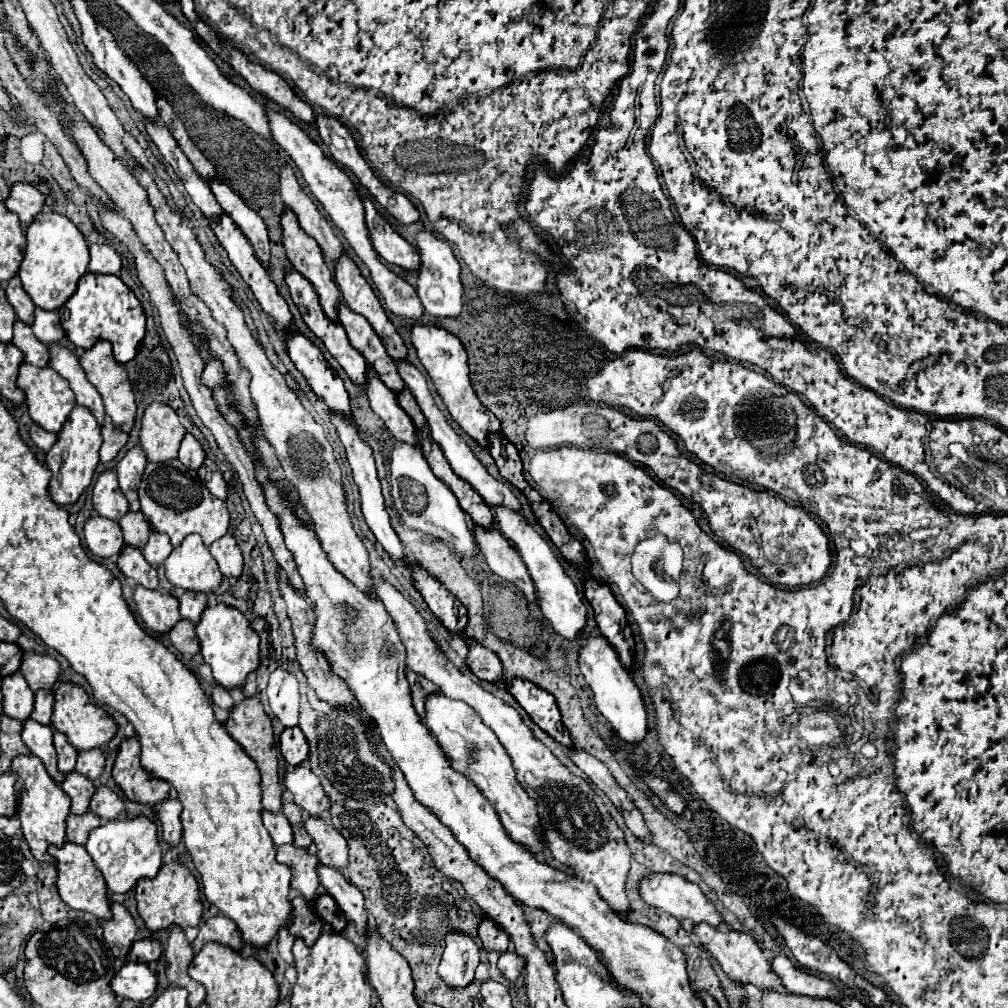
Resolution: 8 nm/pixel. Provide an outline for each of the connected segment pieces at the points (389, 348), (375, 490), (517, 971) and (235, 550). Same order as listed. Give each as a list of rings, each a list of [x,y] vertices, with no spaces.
[[[342,256],[340,262],[336,264],[336,274],[334,280],[342,292],[344,302],[356,312],[362,314],[370,326],[374,328],[374,332],[380,336],[386,352],[396,360],[406,360],[406,346],[404,340],[400,338],[400,334],[396,332],[394,324],[388,320],[382,304],[378,302],[372,286],[362,278],[360,270],[356,268],[356,264],[348,258]]]
[[[330,412],[330,418],[332,418],[332,422],[336,424],[338,436],[340,436],[340,440],[342,440],[342,444],[344,444],[344,448],[346,448],[346,458],[348,458],[348,462],[350,462],[354,482],[356,482],[356,486],[358,486],[358,490],[360,490],[362,514],[364,514],[364,518],[366,518],[368,528],[372,530],[372,534],[376,536],[376,540],[382,544],[382,548],[390,554],[390,558],[392,558],[396,564],[402,562],[404,568],[408,568],[410,564],[408,564],[408,560],[406,560],[406,550],[404,550],[400,538],[396,538],[396,532],[394,532],[390,520],[388,520],[388,514],[386,514],[386,510],[384,510],[384,498],[382,498],[382,492],[380,492],[380,482],[378,482],[378,478],[376,478],[376,466],[374,466],[374,458],[372,458],[370,446],[360,438],[360,432],[358,432],[358,428],[356,428],[352,422],[344,420],[342,416],[338,416],[338,414],[334,414],[334,412]]]
[[[508,950],[506,954],[502,954],[500,960],[498,960],[498,970],[504,974],[504,978],[506,978],[510,984],[516,984],[516,982],[520,980],[522,968],[524,968],[522,958],[520,958],[516,952],[512,952],[512,950]]]
[[[228,532],[224,534],[224,538],[218,538],[216,542],[212,542],[210,546],[210,554],[216,558],[220,572],[226,578],[238,578],[242,572],[242,554],[240,548],[234,540],[234,536]]]

